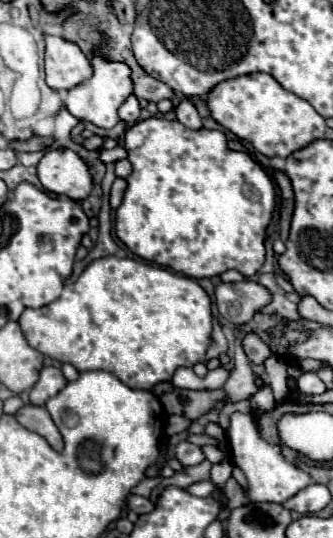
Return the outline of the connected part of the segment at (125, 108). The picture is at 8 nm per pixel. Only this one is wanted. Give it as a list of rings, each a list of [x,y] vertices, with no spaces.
[[[129,95],[127,101],[119,107],[119,119],[125,121],[127,125],[133,125],[139,121],[139,113],[141,113],[141,105],[137,101],[137,97]]]

